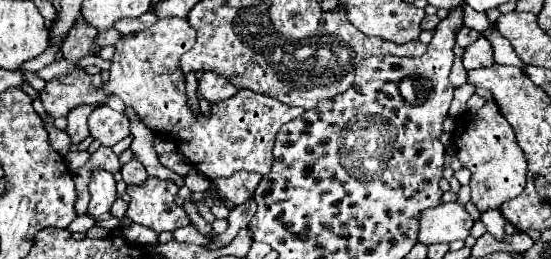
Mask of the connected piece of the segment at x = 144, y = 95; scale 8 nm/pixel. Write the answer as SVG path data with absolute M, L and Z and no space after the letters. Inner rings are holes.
M161 19L149 29L129 33L119 39L107 81L103 81L101 75L87 75L83 69L73 69L47 81L39 97L47 113L57 119L67 117L71 109L83 103L105 105L109 95L117 95L127 107L135 109L139 121L143 121L153 133L171 137L173 141L177 139L177 149L205 177L231 177L235 171L255 171L267 175L271 171L271 151L279 127L303 115L305 111L299 107L287 107L273 97L249 89L239 89L239 93L231 99L219 105L211 105L209 115L193 113L193 109L187 105L183 73L179 73L181 55L189 51L193 43L195 29L187 19Z

